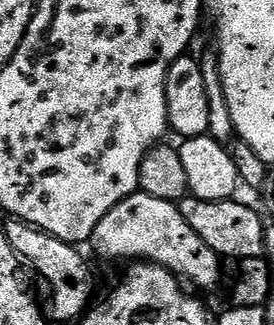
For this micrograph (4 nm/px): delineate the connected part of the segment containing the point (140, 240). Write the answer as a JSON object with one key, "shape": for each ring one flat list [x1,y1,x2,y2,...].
{"shape":[[135,192,116,204,116,208,112,208,112,212,108,212,108,216,104,216,104,220,100,220,95,228,93,241,98,242,99,252,110,258,157,262,191,287,199,286,194,287,199,291,212,289,222,278,223,259,212,252,212,248,208,248,208,244,204,244,196,232,192,232,181,209,175,203,151,194]]}

